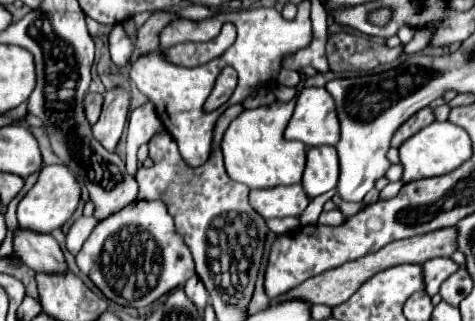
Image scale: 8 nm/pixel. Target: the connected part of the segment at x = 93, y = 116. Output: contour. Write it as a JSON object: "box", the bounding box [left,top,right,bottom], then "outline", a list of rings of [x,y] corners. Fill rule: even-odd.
{"box":[84,92,102,126],"outline":[[[88,92],[86,98],[84,98],[84,112],[86,112],[86,118],[88,118],[90,126],[94,126],[98,122],[100,110],[102,110],[102,96]]]}

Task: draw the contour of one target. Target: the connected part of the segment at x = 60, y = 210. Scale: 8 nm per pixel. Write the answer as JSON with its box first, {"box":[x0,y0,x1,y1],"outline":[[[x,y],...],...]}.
{"box":[18,166,80,232],"outline":[[[44,166],[38,174],[36,184],[24,194],[18,202],[18,224],[22,228],[30,228],[36,232],[52,232],[60,228],[68,218],[72,218],[76,206],[80,202],[80,186],[74,174],[66,166]]]}

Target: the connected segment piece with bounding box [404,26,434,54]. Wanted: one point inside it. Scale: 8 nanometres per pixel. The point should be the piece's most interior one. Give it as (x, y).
(422, 37)

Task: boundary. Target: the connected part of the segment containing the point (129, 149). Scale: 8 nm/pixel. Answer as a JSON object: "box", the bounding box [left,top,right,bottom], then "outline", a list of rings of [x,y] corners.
{"box":[126,100,162,176],"outline":[[[150,100],[130,114],[128,144],[126,144],[126,168],[128,168],[128,172],[132,172],[132,176],[138,170],[136,168],[136,152],[138,152],[138,148],[142,144],[148,144],[152,140],[152,136],[158,134],[160,130],[162,130],[160,118],[158,118],[156,108],[154,108],[154,104]]]}

